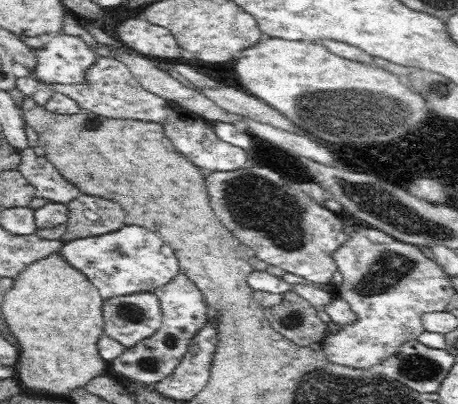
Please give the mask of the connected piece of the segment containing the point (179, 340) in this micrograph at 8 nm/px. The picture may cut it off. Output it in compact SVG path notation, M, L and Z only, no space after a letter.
M180 273L170 283L157 287L153 292L159 299L163 315L159 330L154 335L140 340L134 347L126 348L116 360L110 361L112 371L122 378L148 386L172 375L188 351L190 340L210 319L210 309L203 293L187 275Z

